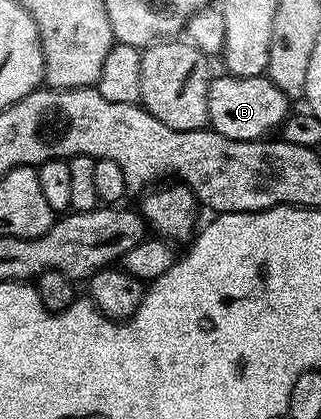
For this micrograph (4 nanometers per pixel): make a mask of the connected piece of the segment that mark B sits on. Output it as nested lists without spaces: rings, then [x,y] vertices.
[[[227,73],[213,78],[208,84],[206,93],[206,109],[208,110],[208,127],[217,131],[222,137],[250,141],[271,136],[283,124],[290,114],[290,100],[284,96],[282,89],[274,85],[268,79],[267,74],[255,75],[254,77],[238,77]]]

